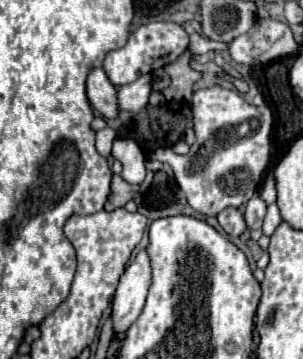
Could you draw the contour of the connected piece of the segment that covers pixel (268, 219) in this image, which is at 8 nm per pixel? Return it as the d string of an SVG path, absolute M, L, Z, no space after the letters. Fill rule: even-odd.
M270 205L268 207L268 213L264 217L264 225L262 225L262 231L264 235L272 235L274 229L282 223L282 217L280 217L280 211L278 211L278 205Z

